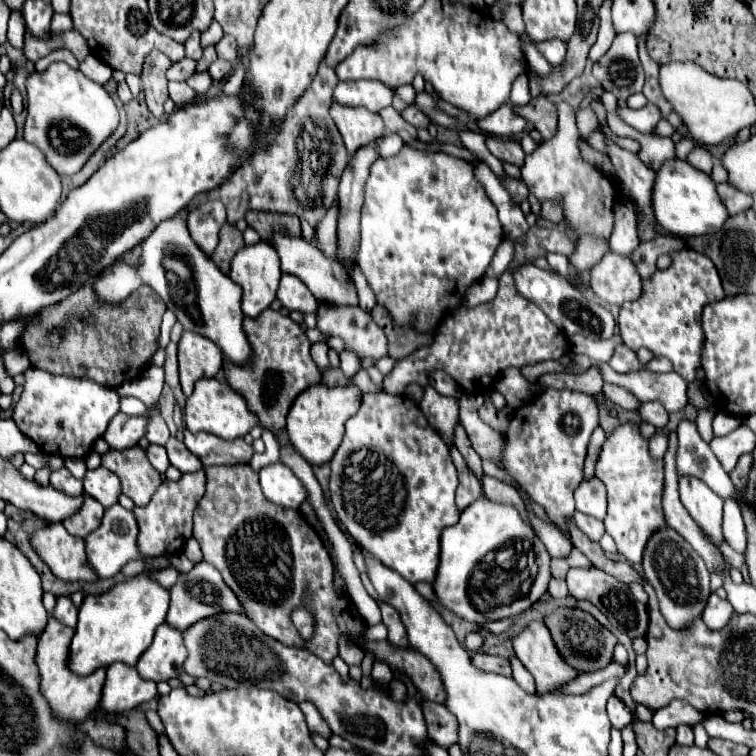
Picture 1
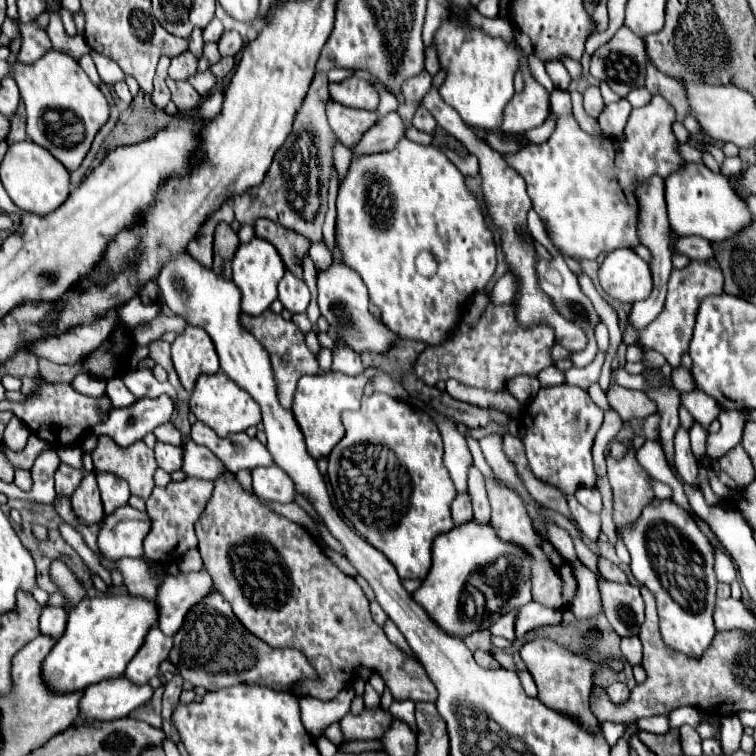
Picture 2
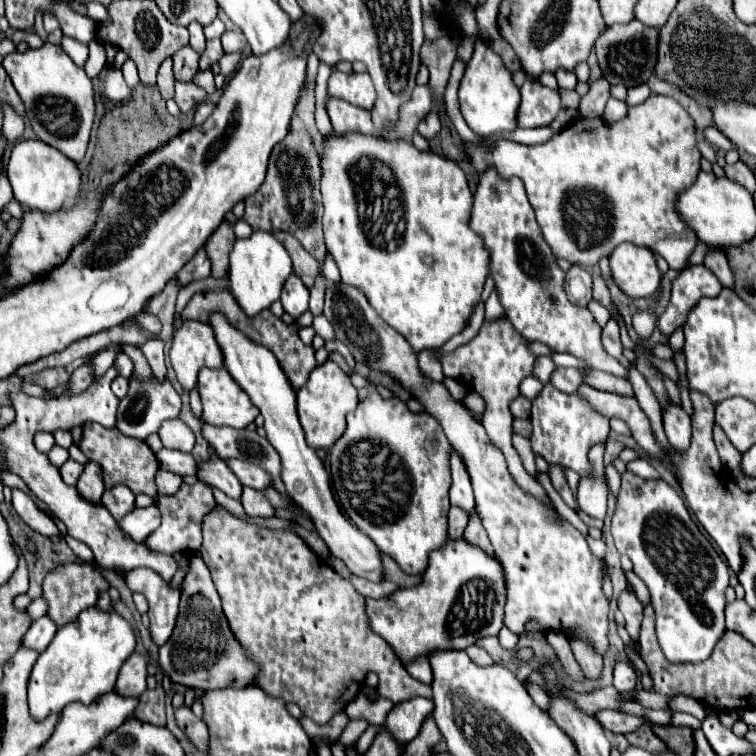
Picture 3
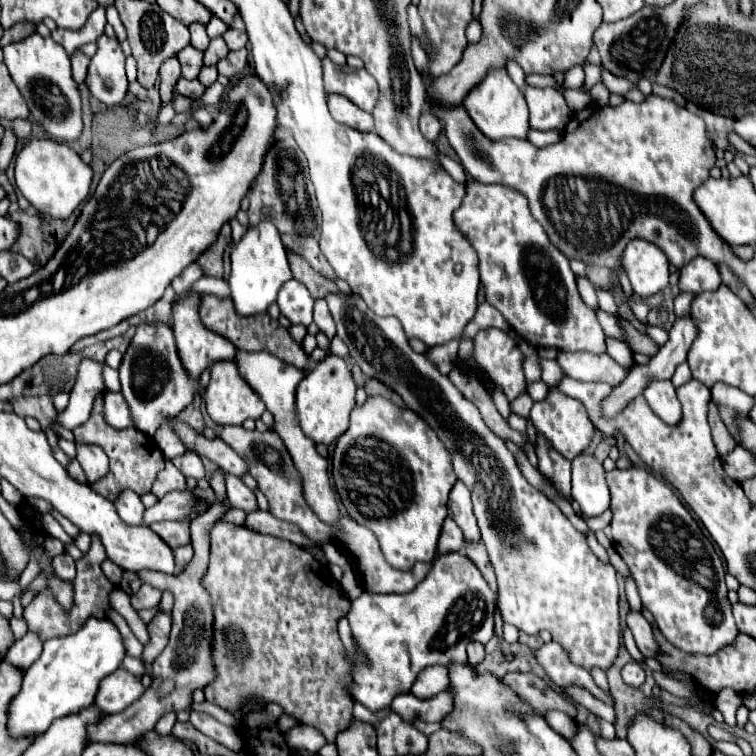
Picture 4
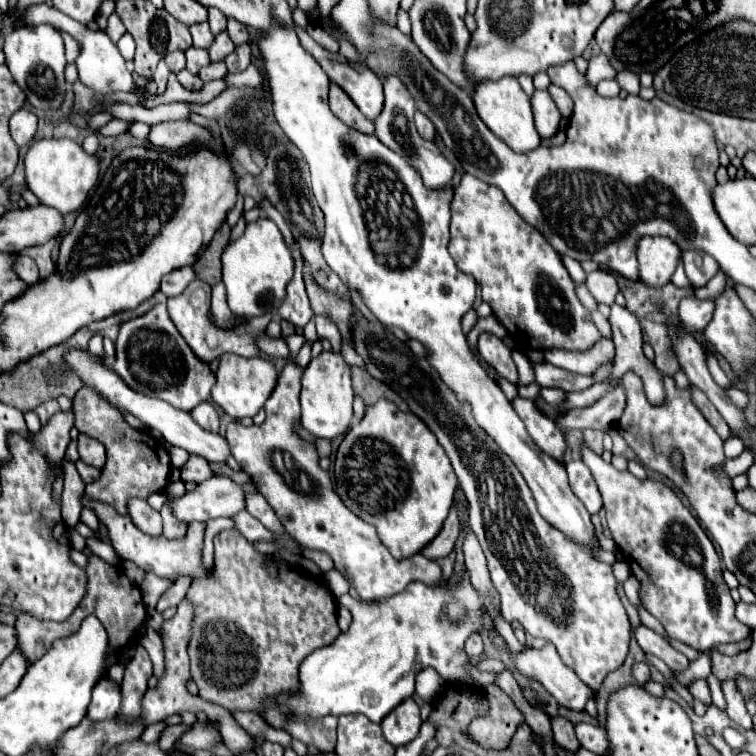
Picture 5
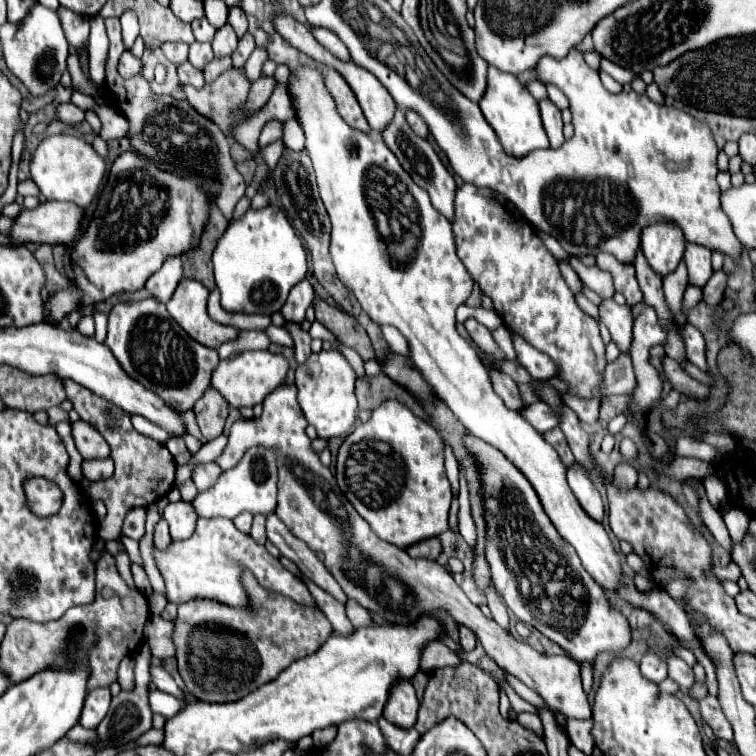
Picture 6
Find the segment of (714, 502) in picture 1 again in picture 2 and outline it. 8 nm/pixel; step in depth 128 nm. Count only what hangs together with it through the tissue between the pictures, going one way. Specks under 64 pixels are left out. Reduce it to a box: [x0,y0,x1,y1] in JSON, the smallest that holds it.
[674,426,698,486]

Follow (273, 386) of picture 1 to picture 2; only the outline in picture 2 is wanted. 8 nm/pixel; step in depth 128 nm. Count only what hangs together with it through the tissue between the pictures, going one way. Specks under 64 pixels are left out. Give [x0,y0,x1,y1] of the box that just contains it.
[240,310,320,408]

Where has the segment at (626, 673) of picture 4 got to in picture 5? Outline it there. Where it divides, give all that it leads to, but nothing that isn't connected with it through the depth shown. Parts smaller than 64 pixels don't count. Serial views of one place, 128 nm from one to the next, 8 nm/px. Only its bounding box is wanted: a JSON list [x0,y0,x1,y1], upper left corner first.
[632,664,650,686]

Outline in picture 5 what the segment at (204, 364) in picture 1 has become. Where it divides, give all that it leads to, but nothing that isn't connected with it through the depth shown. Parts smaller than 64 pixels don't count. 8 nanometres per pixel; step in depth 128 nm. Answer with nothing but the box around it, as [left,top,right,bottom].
[168,280,270,362]

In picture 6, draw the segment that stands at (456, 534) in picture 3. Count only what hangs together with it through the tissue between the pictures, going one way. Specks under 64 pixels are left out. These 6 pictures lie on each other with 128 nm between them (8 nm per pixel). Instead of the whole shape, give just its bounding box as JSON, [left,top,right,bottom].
[406,440,458,560]

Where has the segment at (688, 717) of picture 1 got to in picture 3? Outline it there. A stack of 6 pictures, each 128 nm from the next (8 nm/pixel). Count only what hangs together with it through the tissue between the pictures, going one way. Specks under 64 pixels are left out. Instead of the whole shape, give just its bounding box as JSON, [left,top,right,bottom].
[598,712,646,734]

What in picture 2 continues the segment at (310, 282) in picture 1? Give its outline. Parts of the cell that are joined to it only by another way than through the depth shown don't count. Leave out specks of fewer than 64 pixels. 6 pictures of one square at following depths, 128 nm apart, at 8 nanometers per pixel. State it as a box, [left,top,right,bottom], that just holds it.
[318,262,398,354]

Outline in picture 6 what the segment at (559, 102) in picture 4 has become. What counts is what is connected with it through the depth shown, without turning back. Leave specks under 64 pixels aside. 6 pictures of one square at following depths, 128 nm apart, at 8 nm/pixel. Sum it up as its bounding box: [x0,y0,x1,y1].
[540,100,564,148]

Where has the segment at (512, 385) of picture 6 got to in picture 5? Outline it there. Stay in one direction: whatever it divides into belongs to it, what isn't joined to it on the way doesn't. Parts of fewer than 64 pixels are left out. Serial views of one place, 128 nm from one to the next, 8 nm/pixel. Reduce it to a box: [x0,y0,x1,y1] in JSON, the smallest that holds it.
[512,396,566,462]

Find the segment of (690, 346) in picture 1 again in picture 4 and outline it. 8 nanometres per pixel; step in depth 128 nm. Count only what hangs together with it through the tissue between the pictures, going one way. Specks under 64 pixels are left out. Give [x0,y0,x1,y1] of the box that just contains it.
[680,256,720,292]

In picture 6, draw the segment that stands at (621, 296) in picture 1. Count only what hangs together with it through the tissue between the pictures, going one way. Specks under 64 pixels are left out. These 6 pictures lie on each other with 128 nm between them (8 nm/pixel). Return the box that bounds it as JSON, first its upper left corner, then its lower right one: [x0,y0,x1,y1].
[642,222,686,276]

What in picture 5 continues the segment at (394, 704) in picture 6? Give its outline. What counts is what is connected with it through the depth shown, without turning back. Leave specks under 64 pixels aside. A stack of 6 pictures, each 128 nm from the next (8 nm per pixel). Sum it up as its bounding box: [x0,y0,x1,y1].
[380,698,422,746]

